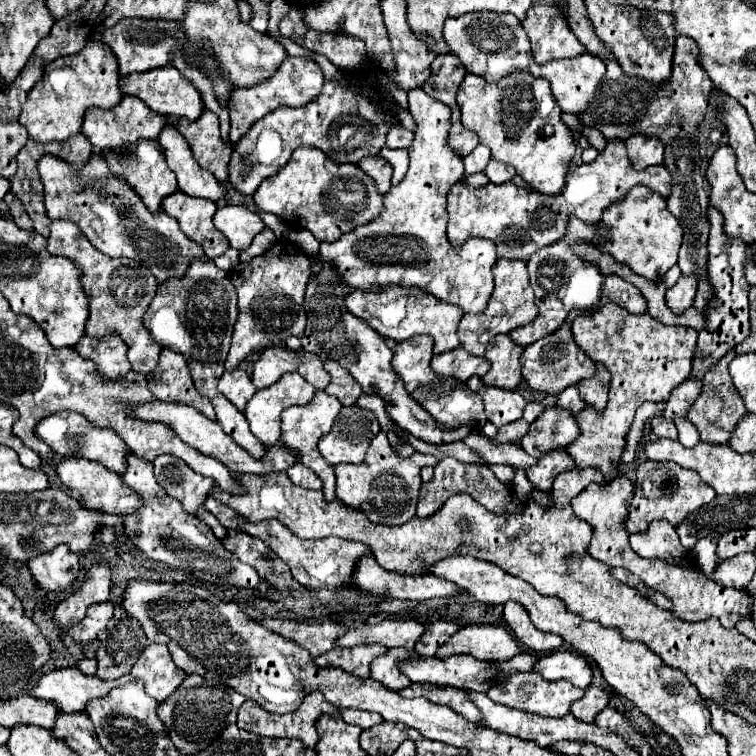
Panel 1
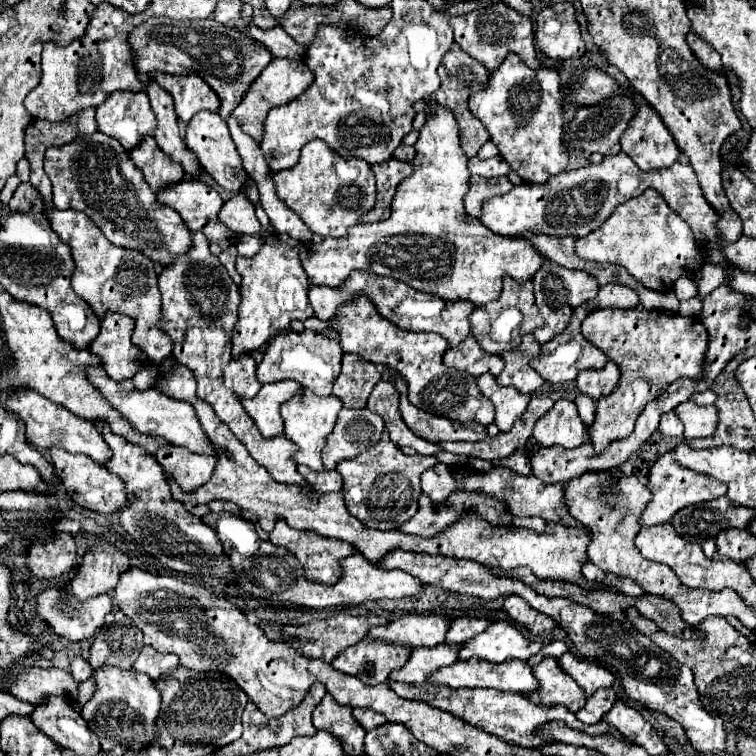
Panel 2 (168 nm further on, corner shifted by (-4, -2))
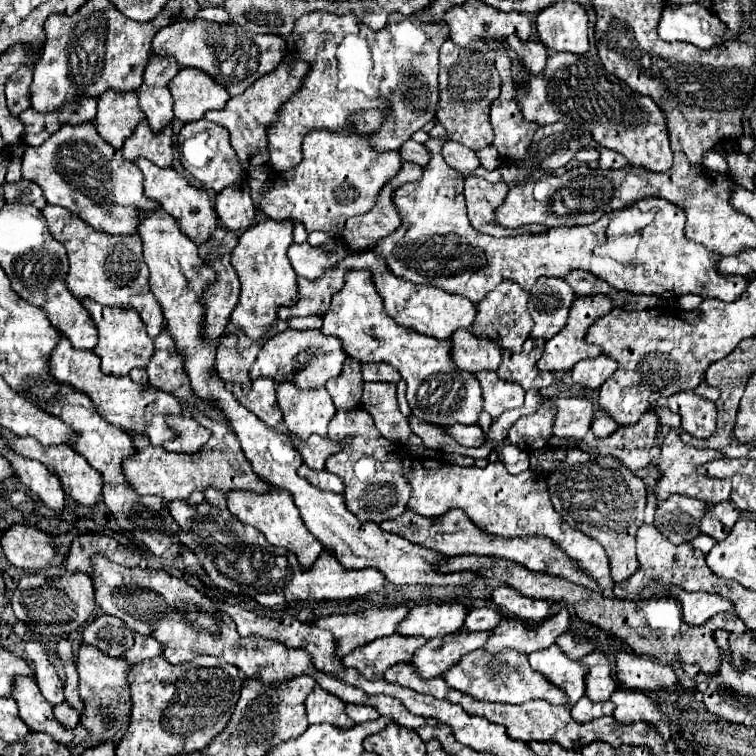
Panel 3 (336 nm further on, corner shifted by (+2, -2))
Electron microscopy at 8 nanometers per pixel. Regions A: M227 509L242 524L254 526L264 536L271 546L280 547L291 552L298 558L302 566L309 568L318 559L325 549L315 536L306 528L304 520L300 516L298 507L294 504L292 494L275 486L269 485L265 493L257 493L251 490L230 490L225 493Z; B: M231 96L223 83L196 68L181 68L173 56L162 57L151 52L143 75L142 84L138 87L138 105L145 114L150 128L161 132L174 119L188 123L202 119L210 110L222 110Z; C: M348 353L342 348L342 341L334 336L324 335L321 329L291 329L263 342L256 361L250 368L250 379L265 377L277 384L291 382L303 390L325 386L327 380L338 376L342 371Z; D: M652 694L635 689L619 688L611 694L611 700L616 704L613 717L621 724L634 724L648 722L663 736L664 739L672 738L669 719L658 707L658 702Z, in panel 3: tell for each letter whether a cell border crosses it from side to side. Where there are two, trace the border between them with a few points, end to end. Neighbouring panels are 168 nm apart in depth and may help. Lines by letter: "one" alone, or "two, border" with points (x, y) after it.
A: one
B: two, border (181, 68), (168, 82), (168, 88), (172, 97), (172, 112), (175, 118)
C: one
D: one

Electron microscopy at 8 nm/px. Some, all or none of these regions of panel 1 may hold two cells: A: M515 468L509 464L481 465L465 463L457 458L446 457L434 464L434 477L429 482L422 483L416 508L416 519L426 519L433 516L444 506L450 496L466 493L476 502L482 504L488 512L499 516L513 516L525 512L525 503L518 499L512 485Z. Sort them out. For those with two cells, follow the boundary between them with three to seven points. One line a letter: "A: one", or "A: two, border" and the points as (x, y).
A: two, border (489, 465), (491, 471), (501, 481), (511, 486)

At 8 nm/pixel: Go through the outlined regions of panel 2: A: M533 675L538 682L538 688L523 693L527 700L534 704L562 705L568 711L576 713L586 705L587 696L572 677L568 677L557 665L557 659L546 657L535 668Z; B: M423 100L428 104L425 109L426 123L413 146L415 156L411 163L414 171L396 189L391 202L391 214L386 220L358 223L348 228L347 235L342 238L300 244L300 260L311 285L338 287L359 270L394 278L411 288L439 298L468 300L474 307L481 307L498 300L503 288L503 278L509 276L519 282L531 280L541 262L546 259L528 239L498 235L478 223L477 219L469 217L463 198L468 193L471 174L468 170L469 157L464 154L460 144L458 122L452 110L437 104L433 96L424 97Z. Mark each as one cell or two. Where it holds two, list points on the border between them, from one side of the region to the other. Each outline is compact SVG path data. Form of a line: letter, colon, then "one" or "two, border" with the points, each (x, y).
A: one
B: one

